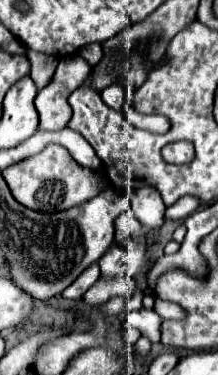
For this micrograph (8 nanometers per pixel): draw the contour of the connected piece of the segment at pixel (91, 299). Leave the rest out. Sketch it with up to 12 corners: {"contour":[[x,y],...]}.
{"contour":[[133,276],[99,278],[85,302],[103,304],[111,296],[131,296]]}

